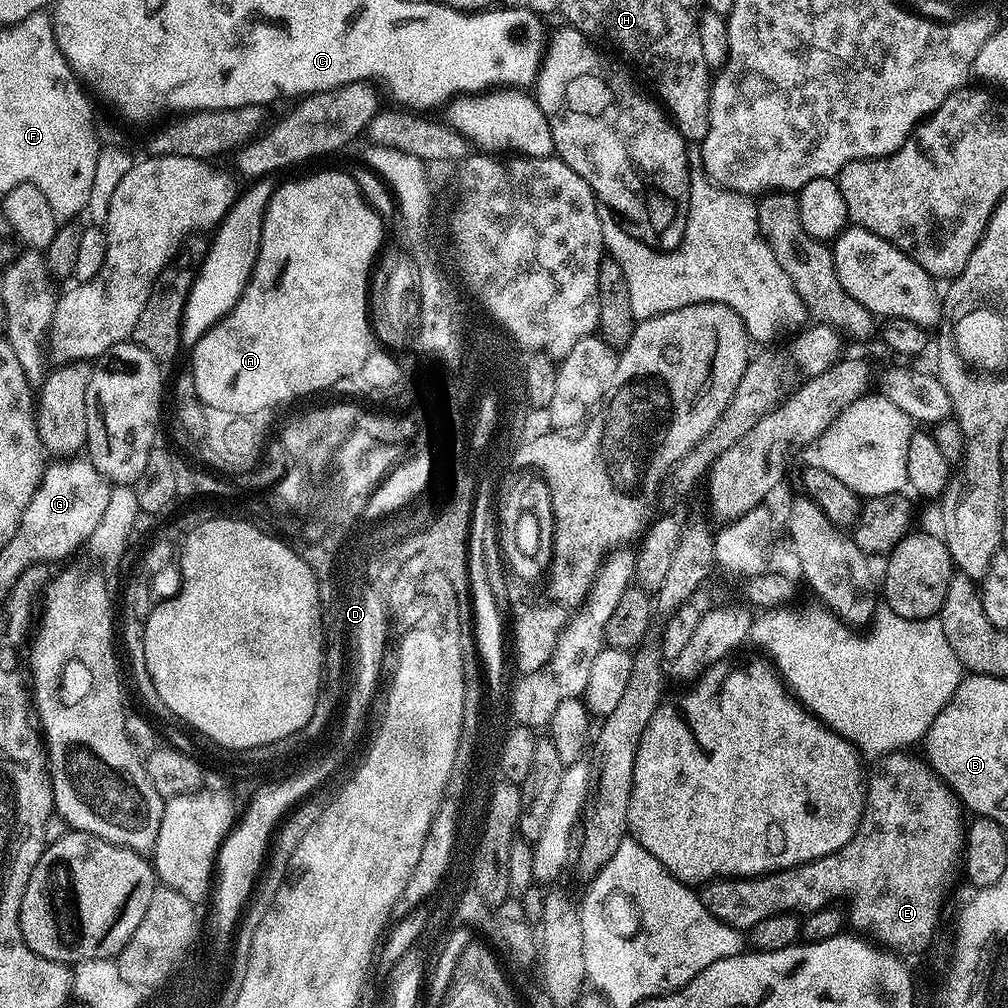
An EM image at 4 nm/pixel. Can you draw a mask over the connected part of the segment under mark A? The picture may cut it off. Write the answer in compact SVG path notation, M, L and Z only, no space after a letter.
M347 171L316 172L313 176L304 176L301 180L288 180L281 183L270 198L268 209L264 215L262 238L258 258L254 262L254 270L250 274L248 284L240 296L239 302L209 330L197 344L191 345L192 352L192 383L195 399L201 400L204 408L220 408L228 410L230 416L237 412L252 412L264 405L280 404L288 406L291 400L299 396L308 396L311 392L331 389L336 376L344 376L344 372L352 372L364 358L364 348L368 348L368 336L373 332L369 319L369 281L373 275L377 260L372 252L381 247L386 240L384 234L385 221L367 204L366 198L360 193L355 178Z

